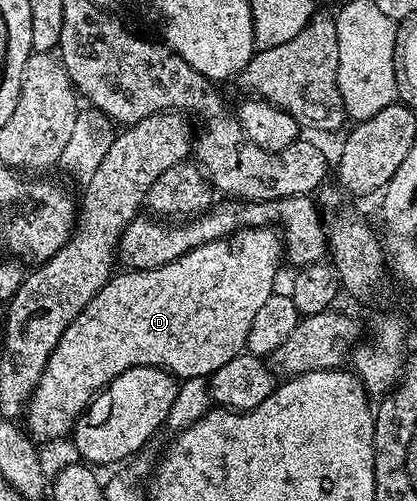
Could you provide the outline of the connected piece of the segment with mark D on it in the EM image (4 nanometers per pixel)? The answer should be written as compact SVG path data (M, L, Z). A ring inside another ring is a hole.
M273 227L243 228L235 232L229 239L208 242L204 246L192 249L188 254L181 256L179 260L173 260L159 268L122 270L111 276L108 283L96 294L96 298L92 298L92 302L88 302L88 306L84 306L84 310L75 318L72 326L68 326L68 330L64 330L60 342L56 342L56 350L52 350L52 358L48 358L48 364L44 366L44 374L40 374L40 382L36 386L32 398L26 403L24 413L26 432L38 442L69 437L73 433L74 424L82 416L82 413L91 407L90 399L98 391L99 395L114 379L120 374L124 374L124 370L129 368L152 366L153 368L165 368L175 378L187 376L208 378L213 372L220 370L220 366L224 366L224 362L232 362L232 358L243 355L248 330L252 330L252 318L256 318L256 314L263 308L264 302L268 302L268 298L275 295L274 279L278 276L278 263L281 260L284 260L284 241Z

